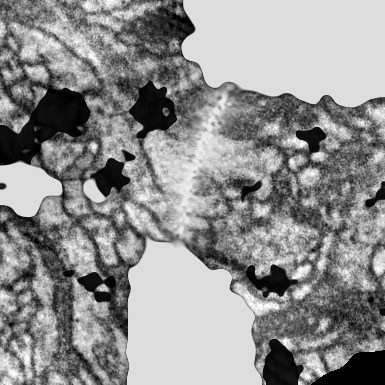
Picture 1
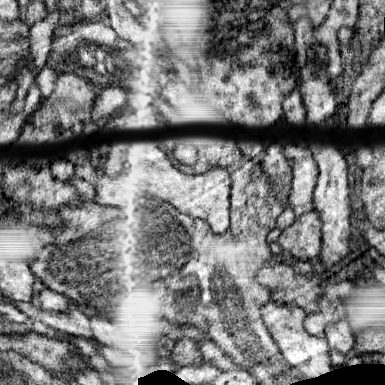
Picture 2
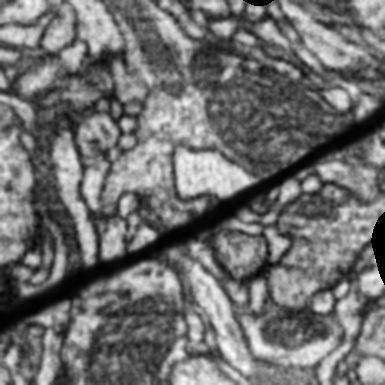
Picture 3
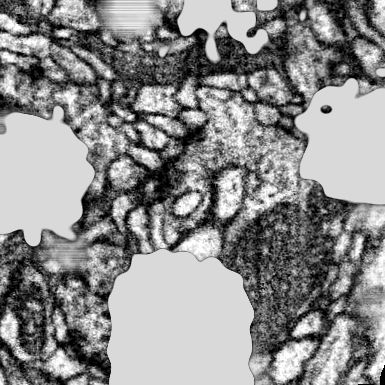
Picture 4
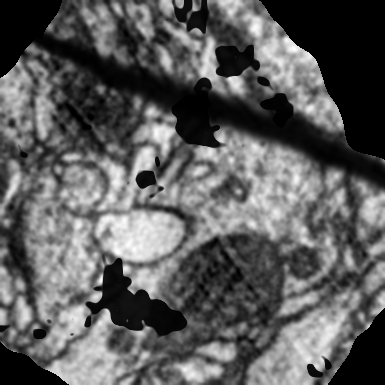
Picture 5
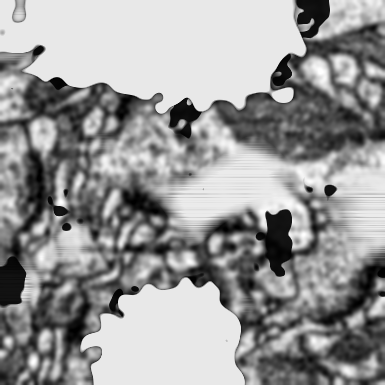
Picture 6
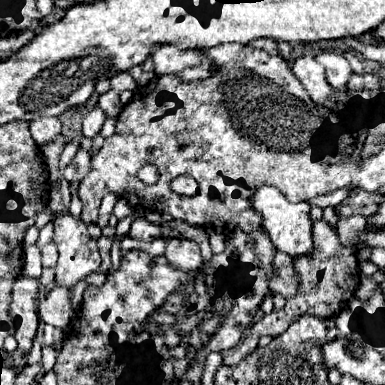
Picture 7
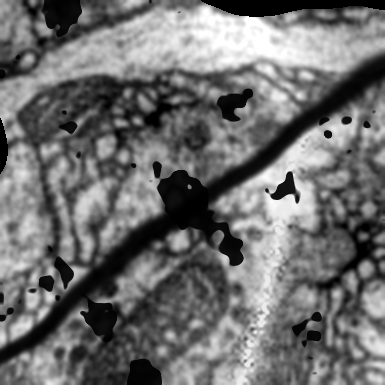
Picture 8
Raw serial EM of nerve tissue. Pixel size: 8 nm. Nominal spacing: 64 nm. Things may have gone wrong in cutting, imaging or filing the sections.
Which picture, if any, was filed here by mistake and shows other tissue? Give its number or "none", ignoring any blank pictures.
none

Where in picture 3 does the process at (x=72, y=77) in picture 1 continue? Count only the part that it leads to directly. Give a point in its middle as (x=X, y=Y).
(x=94, y=22)

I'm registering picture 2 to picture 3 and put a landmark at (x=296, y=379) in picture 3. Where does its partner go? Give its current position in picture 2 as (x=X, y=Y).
(x=81, y=9)

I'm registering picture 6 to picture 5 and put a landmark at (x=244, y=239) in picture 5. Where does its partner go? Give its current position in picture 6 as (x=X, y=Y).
(x=221, y=119)

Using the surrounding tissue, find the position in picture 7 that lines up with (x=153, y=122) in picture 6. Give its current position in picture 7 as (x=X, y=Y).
(x=151, y=127)

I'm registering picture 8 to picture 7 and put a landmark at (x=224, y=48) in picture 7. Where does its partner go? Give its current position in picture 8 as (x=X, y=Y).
(x=224, y=77)

